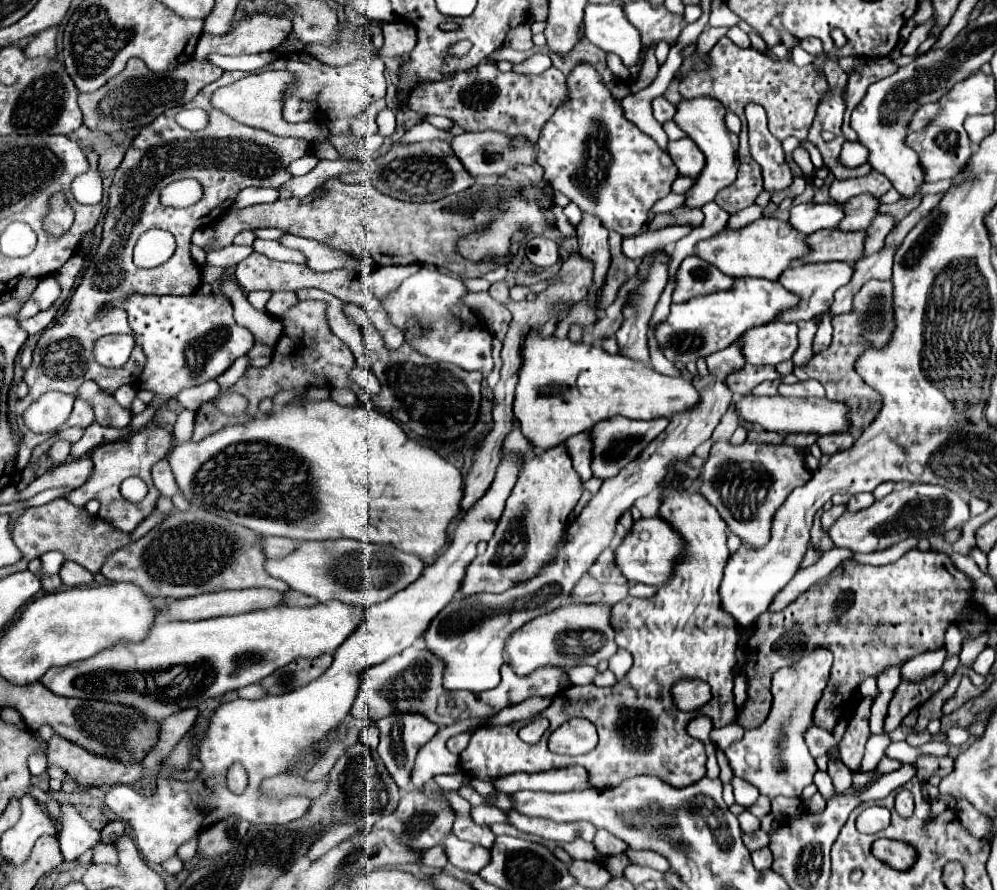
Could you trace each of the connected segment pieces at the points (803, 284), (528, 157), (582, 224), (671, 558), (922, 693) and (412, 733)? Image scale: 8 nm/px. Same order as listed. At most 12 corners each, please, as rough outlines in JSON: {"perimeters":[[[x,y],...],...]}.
{"perimeters":[[[843,261],[803,263],[781,285],[801,295],[785,321],[813,319],[829,309],[853,277]],[[493,131],[449,139],[469,175],[531,165],[535,147]],[[595,215],[577,223],[581,255],[595,263],[593,301],[611,263],[607,229]],[[661,517],[635,521],[615,561],[631,583],[661,587],[685,555]],[[943,673],[925,683],[901,683],[889,703],[885,731],[945,685]],[[421,713],[387,715],[377,753],[403,789],[419,749],[439,731]]]}

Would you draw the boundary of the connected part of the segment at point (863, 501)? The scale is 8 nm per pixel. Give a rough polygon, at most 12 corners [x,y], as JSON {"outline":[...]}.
{"outline":[[855,495],[847,503],[847,511],[867,509],[875,499],[869,495]]}

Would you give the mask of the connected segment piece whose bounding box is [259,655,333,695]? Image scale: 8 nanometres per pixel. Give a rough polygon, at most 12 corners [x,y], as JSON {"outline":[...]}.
{"outline":[[333,655],[297,659],[267,675],[259,685],[283,695],[317,679]]}

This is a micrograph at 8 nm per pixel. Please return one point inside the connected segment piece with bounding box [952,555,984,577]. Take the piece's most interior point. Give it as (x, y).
(967, 565)

